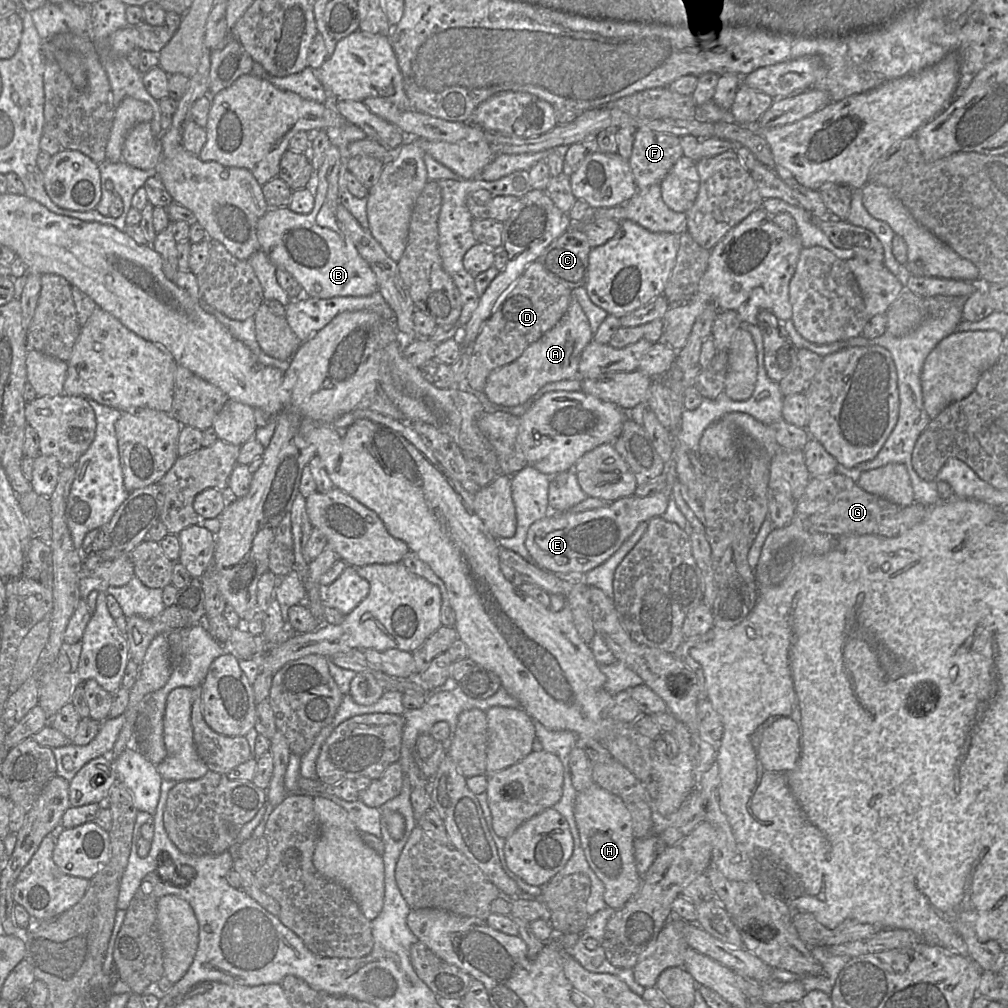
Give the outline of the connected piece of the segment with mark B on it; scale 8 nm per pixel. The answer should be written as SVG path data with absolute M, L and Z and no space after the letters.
M331 144L318 171L314 192L315 204L312 211L308 214L301 214L290 210L289 207L268 208L257 223L260 249L267 255L272 264L285 269L298 281L304 289L304 296L320 299L336 296L368 296L378 290L375 273L359 254L350 237L342 230L337 219L337 207L340 203L338 184L340 166L339 149Z

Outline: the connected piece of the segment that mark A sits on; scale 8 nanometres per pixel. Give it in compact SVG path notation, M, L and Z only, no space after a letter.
M572 296L566 313L553 328L528 346L518 359L490 373L484 388L486 397L494 404L513 407L526 402L548 383L578 377L582 352L592 340L589 320Z

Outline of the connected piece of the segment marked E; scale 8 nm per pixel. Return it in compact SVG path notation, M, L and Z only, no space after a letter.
M663 491L652 496L623 497L608 507L579 513L550 512L530 525L525 539L532 562L556 575L585 575L609 559L633 534L641 522L661 516L667 509L668 497Z

